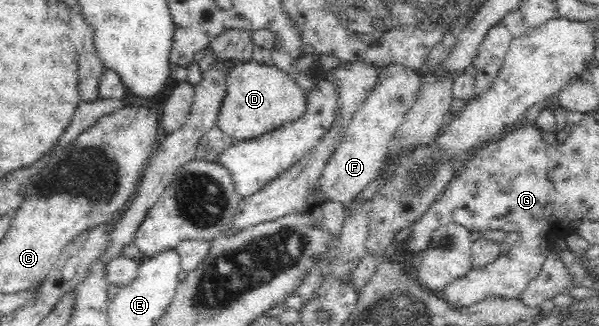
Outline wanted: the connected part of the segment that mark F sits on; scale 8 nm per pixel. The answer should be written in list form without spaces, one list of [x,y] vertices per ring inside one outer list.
[[[392,64],[379,70],[377,83],[365,103],[353,115],[341,143],[325,165],[318,188],[324,202],[339,201],[348,205],[371,181],[377,179],[387,160],[389,143],[416,100],[422,77],[421,73],[405,65]]]

